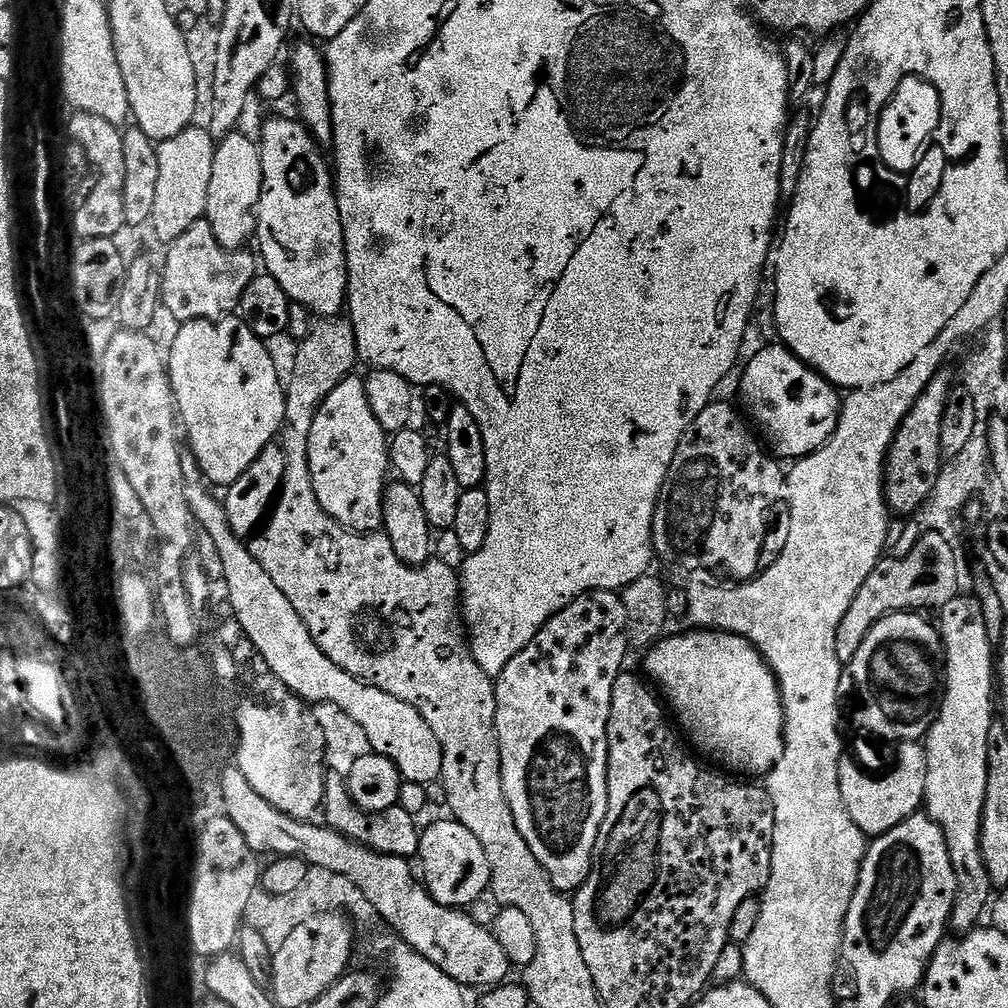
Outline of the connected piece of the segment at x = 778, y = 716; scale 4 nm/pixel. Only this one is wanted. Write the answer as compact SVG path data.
M711 630L687 631L681 636L669 635L661 639L659 644L653 644L647 649L645 656L648 657L644 660L644 668L649 676L647 679L659 689L662 696L664 691L663 699L675 723L682 732L684 727L683 735L692 739L691 747L697 753L705 752L710 759L721 764L721 769L729 768L724 769L729 773L739 774L744 778L763 777L779 762L784 747L784 707L780 701L780 686L775 674L756 647L741 636Z

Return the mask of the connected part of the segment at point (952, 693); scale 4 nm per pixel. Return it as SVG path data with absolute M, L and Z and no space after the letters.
M958 594L946 606L939 609L938 631L942 641L942 699L936 721L926 737L928 773L926 774L926 814L942 830L946 846L950 850L950 862L954 866L956 897L952 907L950 928L953 933L972 931L985 919L994 896L990 874L983 864L980 849L980 831L983 822L983 806L986 802L986 754L990 726L994 722L994 641L988 636L986 618L975 595Z

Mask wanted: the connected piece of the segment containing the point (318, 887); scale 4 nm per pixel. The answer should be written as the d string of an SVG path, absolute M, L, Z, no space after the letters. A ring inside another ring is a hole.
M309 867L306 874L306 880L302 882L298 890L295 890L289 896L272 896L271 893L260 890L253 896L251 904L248 906L246 920L249 925L258 930L259 934L266 940L266 945L273 952L282 950L282 942L302 926L302 922L314 918L323 912L338 912L349 910L356 903L361 903L362 897L360 890L354 882L346 877L340 877L330 870Z

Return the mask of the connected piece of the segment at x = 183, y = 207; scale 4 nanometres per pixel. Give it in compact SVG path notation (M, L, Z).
M189 126L182 134L174 134L174 138L159 141L155 145L158 156L159 179L158 190L155 191L153 214L150 228L163 242L176 240L194 222L205 219L206 194L210 190L210 170L214 162L217 141L213 140L206 129Z

